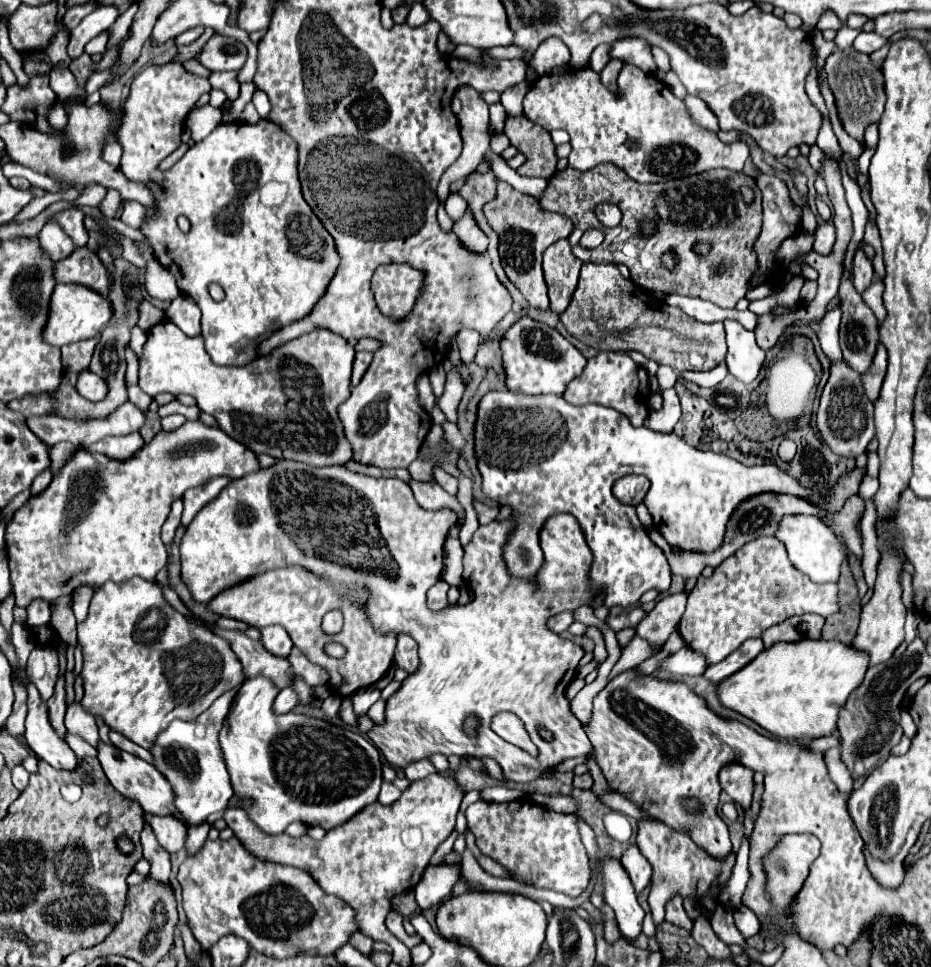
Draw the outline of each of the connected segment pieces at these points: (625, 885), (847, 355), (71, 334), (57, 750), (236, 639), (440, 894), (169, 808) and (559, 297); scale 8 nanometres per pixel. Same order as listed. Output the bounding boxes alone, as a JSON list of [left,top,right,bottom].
[[599,858,645,938],[839,268,879,374],[41,284,111,348],[25,684,77,768],[213,630,293,690],[415,866,461,910],[97,742,177,816],[543,238,583,314]]

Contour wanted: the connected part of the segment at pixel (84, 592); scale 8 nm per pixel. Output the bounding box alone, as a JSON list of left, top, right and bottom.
[73,584,97,622]

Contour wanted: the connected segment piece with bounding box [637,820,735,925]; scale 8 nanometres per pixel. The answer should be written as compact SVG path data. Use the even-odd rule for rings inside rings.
M639 820L637 822L637 846L641 852L645 852L645 858L653 866L653 878L651 878L651 892L649 892L649 906L656 925L663 922L663 908L665 904L675 898L693 898L699 902L703 896L715 898L715 892L723 892L731 870L735 866L735 852L731 850L723 858L713 858L709 852L705 852L701 846L697 846L687 834L679 834L657 820Z

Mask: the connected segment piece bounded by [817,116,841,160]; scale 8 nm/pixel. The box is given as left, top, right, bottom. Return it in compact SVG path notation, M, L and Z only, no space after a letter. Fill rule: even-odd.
M823 116L821 132L819 132L819 136L817 136L817 146L819 146L823 152L831 154L835 160L841 156L841 148L839 148L839 144L837 144L837 138L835 138L835 134L833 134L833 130L831 130L831 122L829 122L827 116Z

